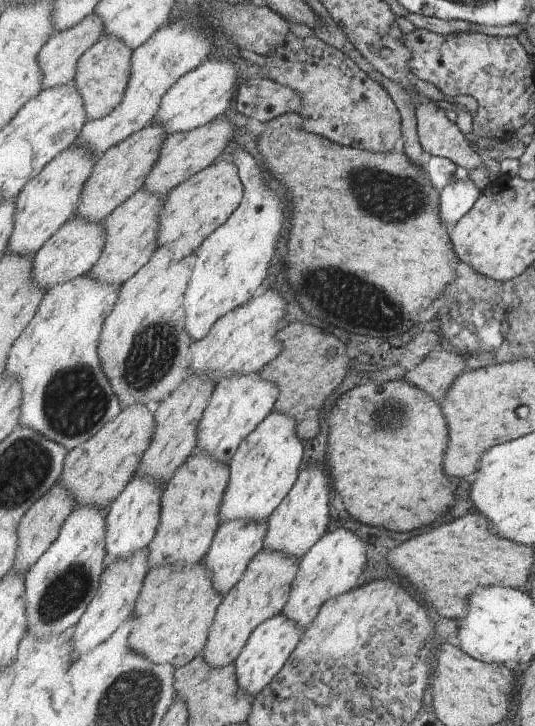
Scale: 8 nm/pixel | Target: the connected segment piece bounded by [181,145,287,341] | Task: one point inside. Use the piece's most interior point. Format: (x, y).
(232, 262)

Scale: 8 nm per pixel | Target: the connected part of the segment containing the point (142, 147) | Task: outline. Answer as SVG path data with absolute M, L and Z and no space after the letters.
M153 121L108 150L98 159L93 176L85 184L84 195L81 196L81 204L77 208L76 216L85 216L87 220L93 222L104 222L113 211L125 204L126 200L141 190L145 178L157 166L157 160L161 158L161 150L168 137L165 128Z

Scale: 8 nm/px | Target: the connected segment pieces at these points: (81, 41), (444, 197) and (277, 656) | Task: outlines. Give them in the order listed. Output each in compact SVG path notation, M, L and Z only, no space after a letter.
M98 13L87 16L85 20L73 28L69 28L69 30L55 32L40 52L41 72L45 74L44 88L57 88L57 86L63 86L63 84L74 81L77 76L77 64L80 63L81 56L92 46L95 46L105 34L105 20Z
M453 180L441 191L441 220L450 228L456 225L469 211L484 191L473 180Z
M283 611L265 620L263 624L259 624L235 661L241 688L245 688L245 692L249 692L251 696L259 696L289 662L289 658L299 646L304 634L305 630L293 620L289 620L289 616L285 616Z

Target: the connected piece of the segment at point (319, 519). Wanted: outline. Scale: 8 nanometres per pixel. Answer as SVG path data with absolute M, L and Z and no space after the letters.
M305 466L301 468L299 478L287 498L281 502L276 511L268 518L268 535L265 539L264 550L285 552L293 558L302 557L315 546L319 539L327 532L329 526L329 490L332 480L323 467Z

